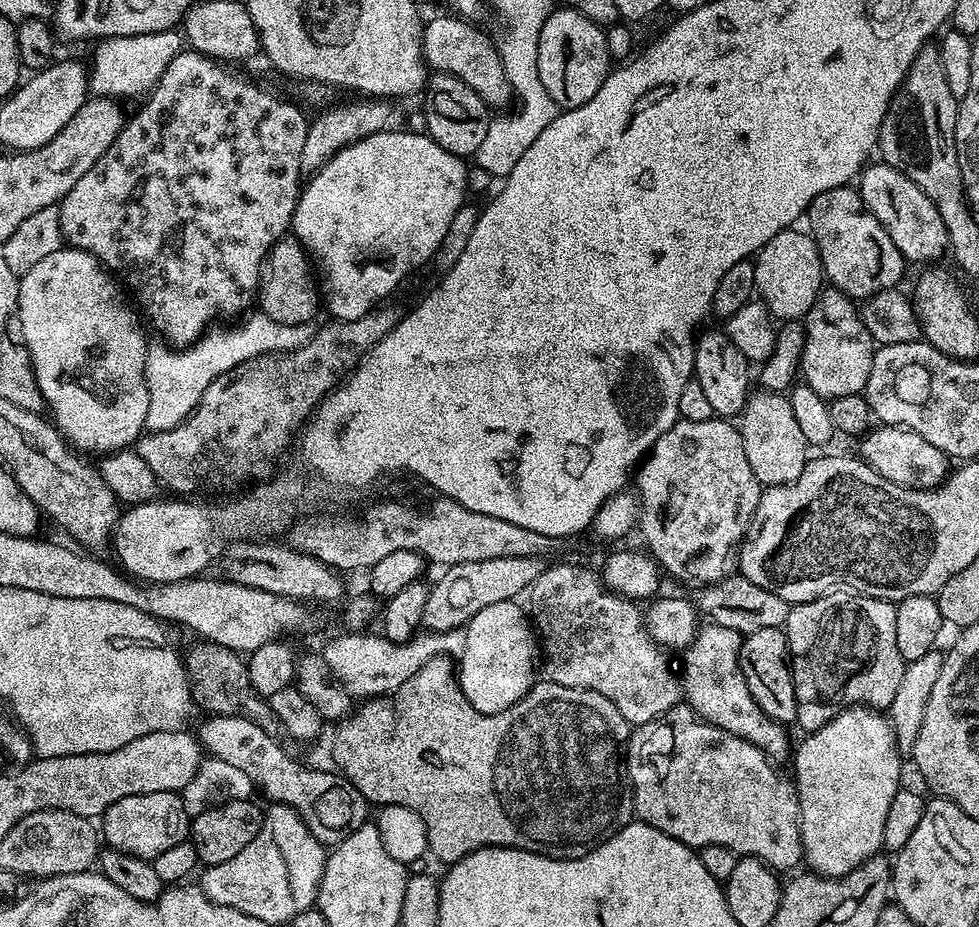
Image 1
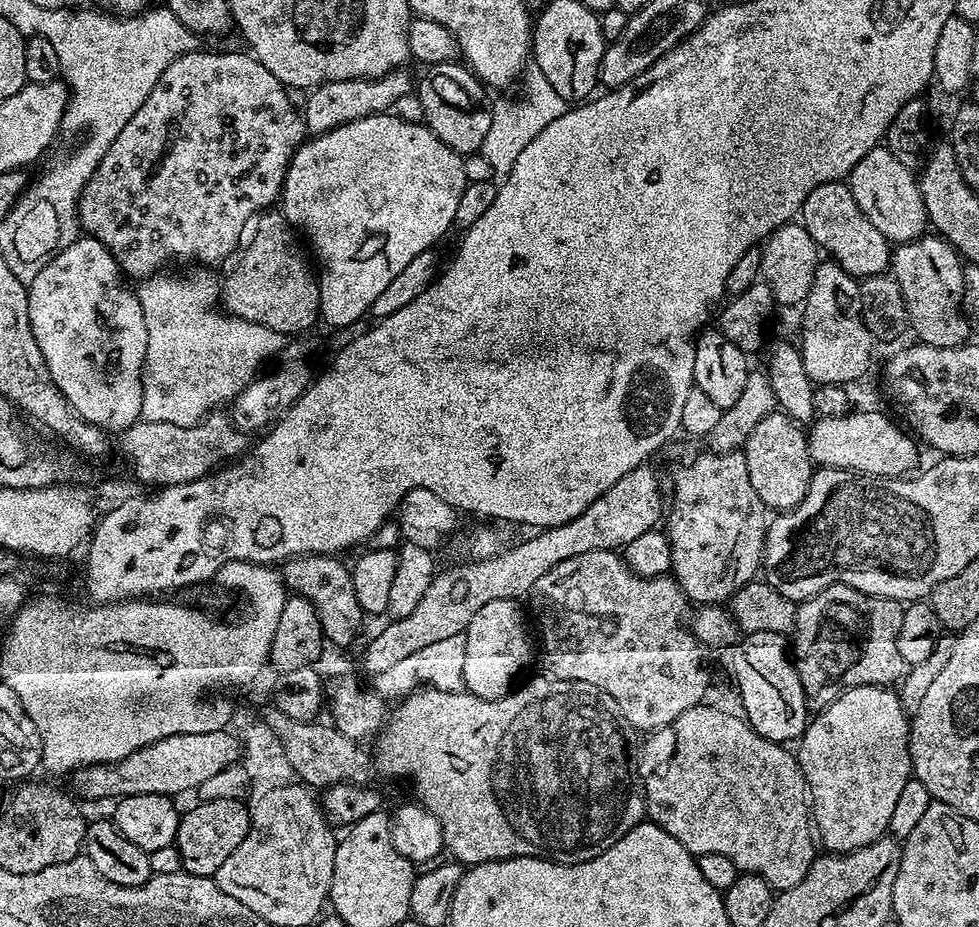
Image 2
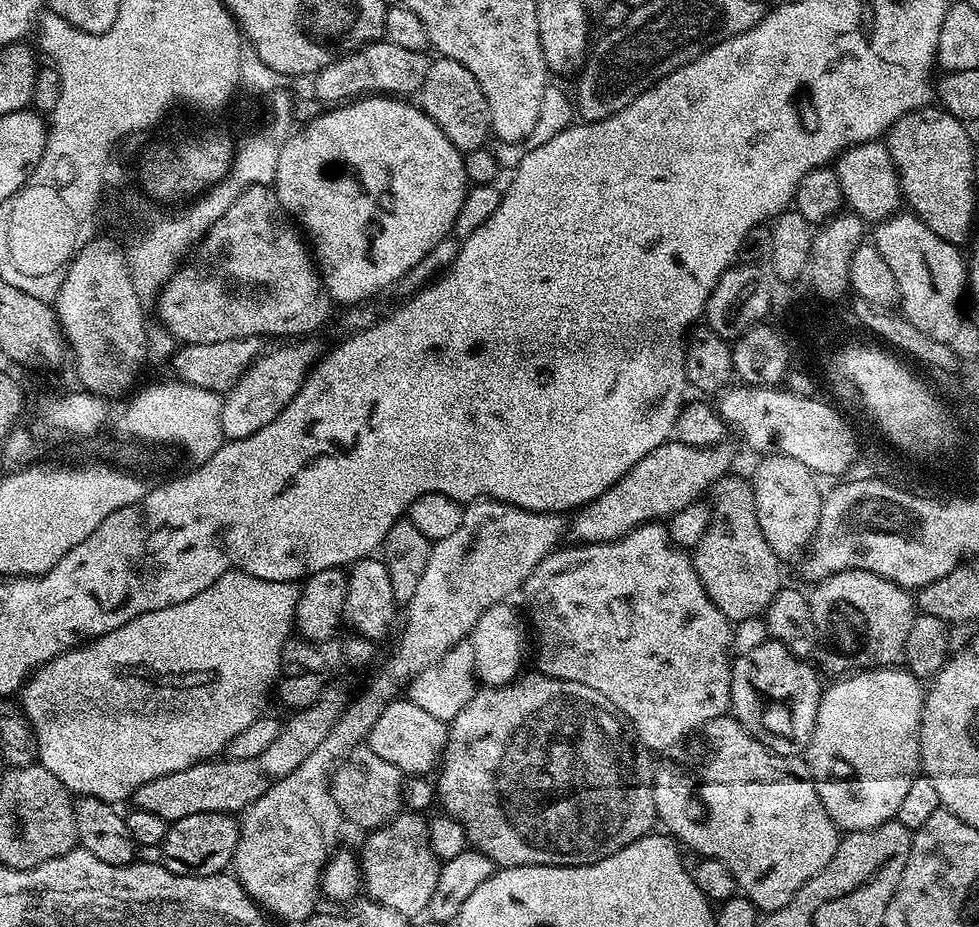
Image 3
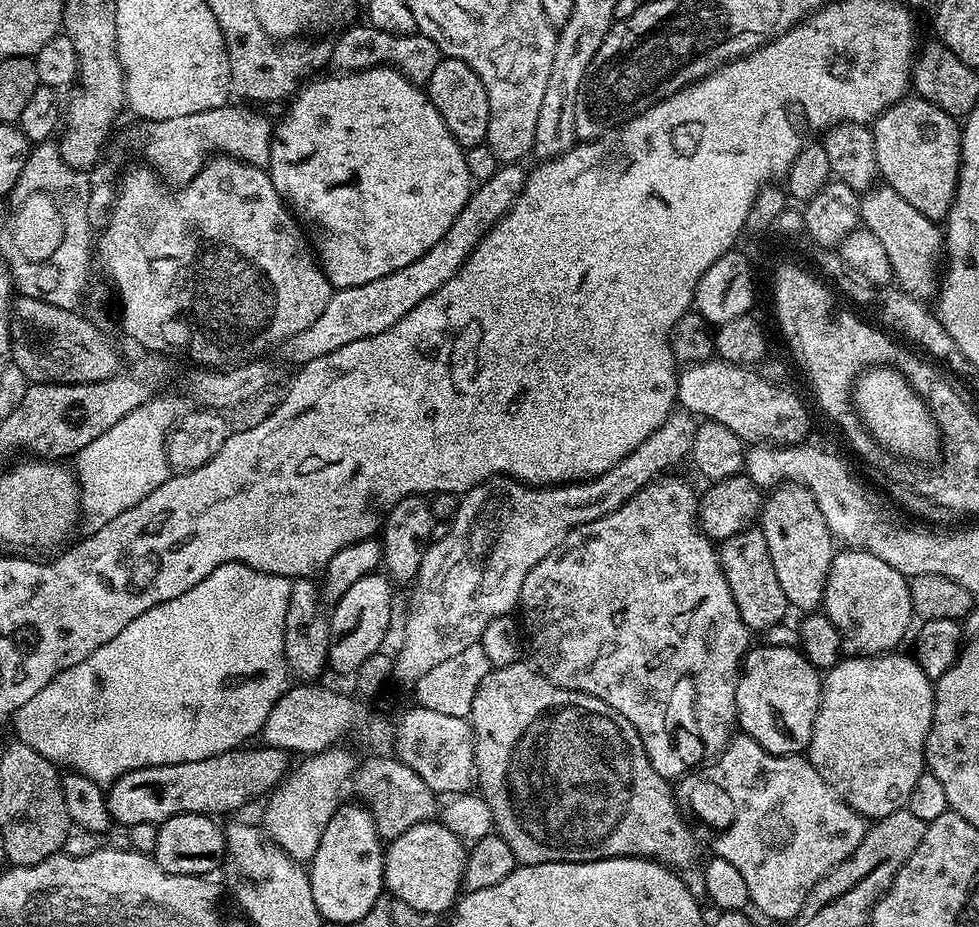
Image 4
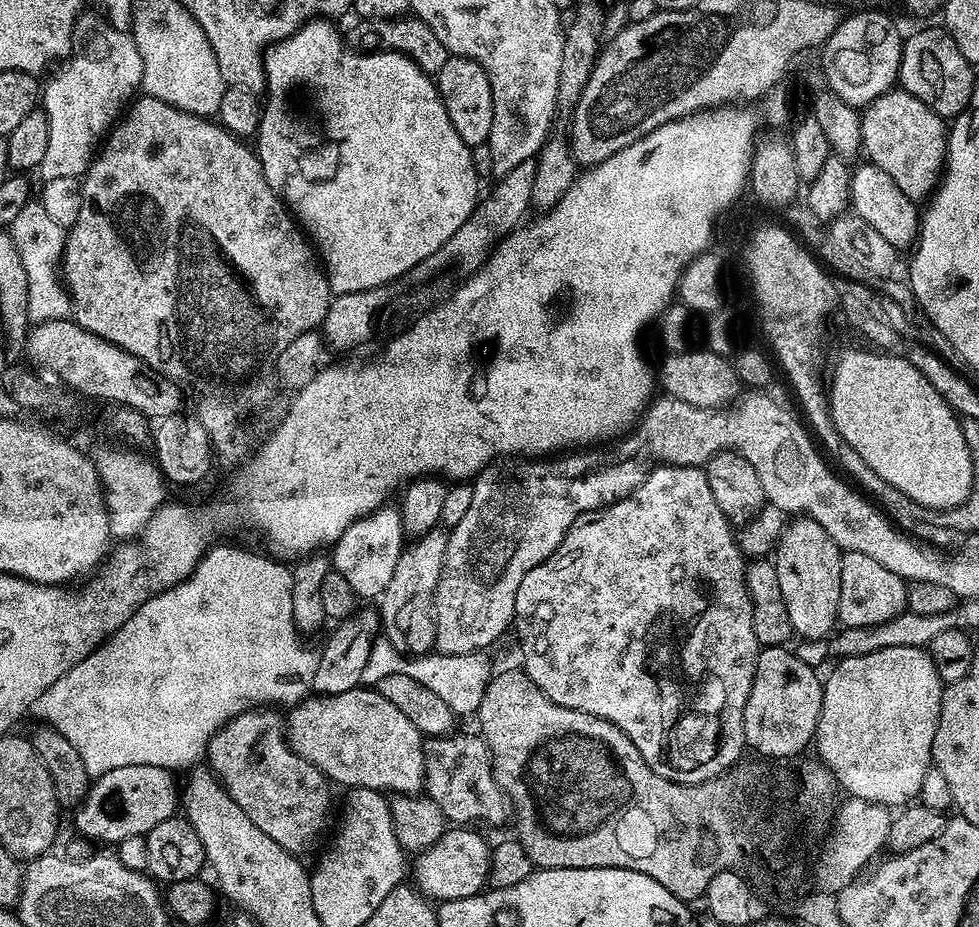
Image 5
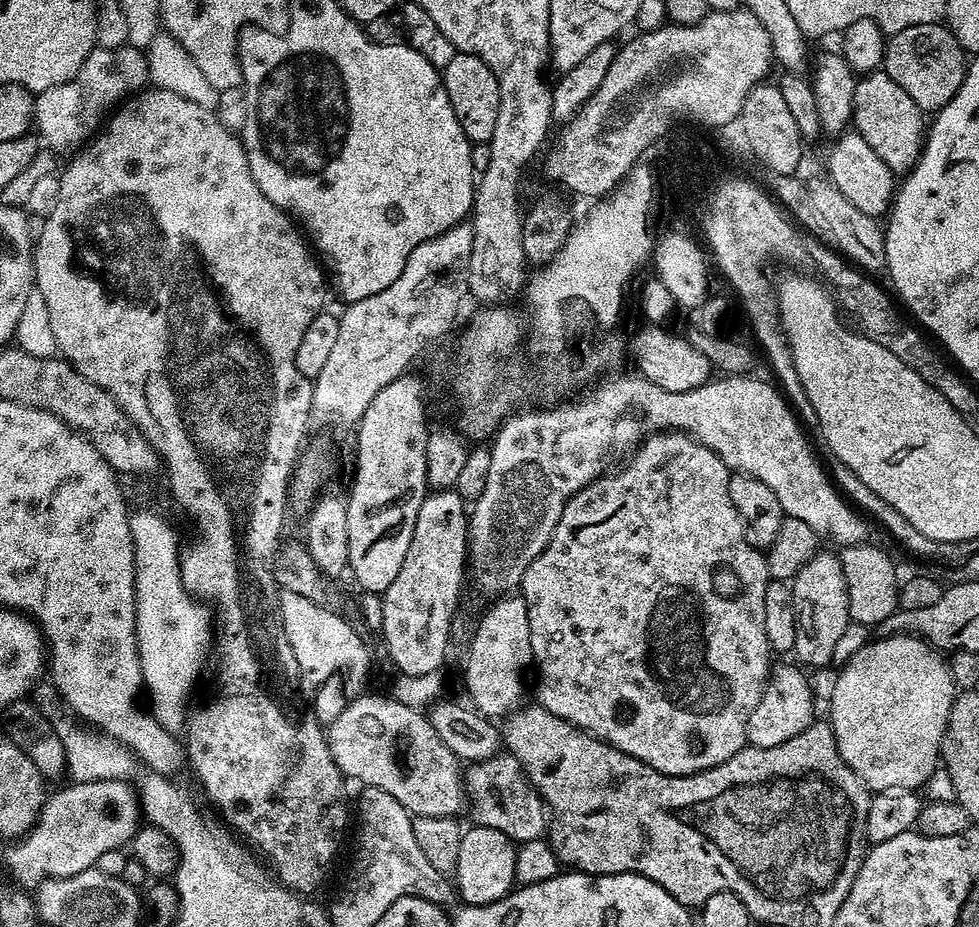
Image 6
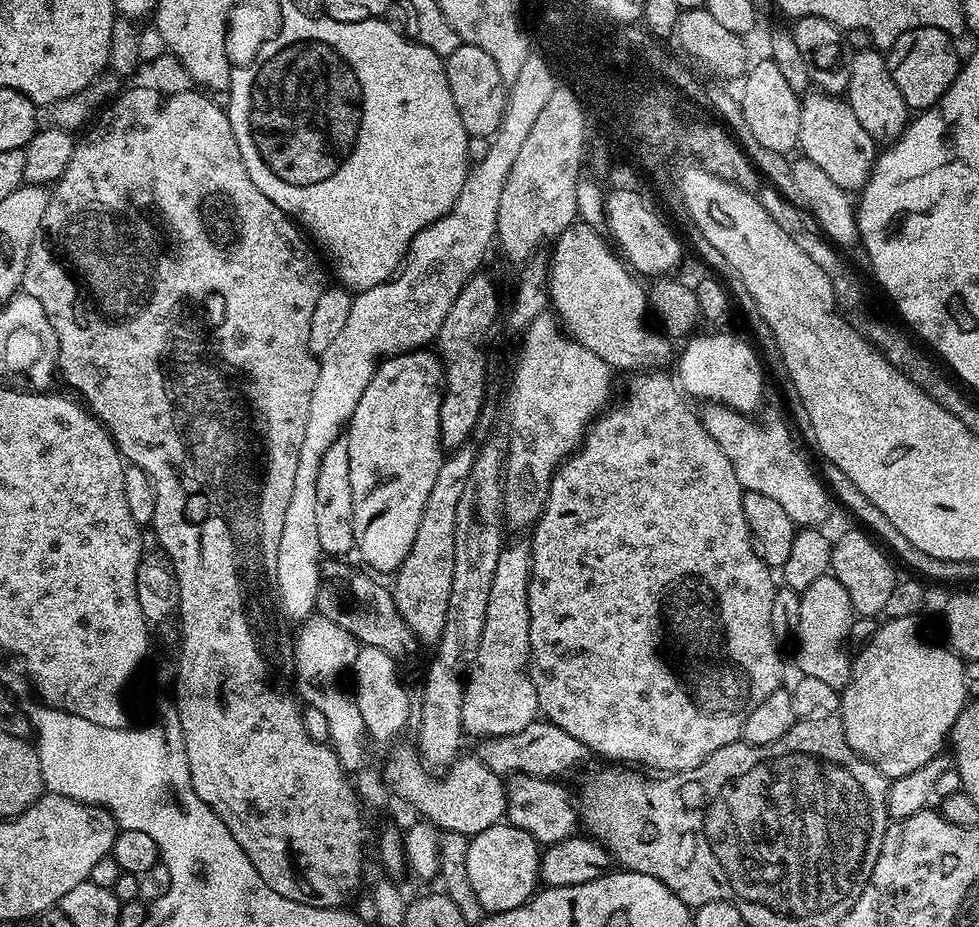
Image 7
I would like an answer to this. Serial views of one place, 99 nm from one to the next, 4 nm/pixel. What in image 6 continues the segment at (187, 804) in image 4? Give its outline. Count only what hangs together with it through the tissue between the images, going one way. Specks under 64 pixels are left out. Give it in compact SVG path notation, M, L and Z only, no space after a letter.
M95 780L94 782L72 782L69 788L60 788L45 799L36 825L19 840L9 843L4 852L4 864L17 885L32 890L43 882L54 878L70 878L82 874L82 870L97 867L107 852L120 848L131 841L132 835L142 824L141 802L135 787L128 780Z

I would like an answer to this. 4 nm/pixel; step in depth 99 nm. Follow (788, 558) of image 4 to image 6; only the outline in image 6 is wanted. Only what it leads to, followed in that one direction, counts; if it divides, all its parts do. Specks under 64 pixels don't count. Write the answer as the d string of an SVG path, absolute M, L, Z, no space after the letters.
M817 551L816 555L806 562L806 566L798 570L798 574L790 582L790 587L796 615L795 659L809 669L831 665L836 654L838 638L842 637L849 624L848 587L839 555L835 551L833 553Z

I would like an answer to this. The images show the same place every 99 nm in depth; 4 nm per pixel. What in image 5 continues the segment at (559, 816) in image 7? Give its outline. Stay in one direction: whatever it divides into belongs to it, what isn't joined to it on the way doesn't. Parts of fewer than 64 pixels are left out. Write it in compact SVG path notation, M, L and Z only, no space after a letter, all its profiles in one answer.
M433 736L424 741L424 780L427 795L442 810L445 821L456 826L472 826L475 820L500 824L509 819L504 791L492 773L492 755L483 736Z

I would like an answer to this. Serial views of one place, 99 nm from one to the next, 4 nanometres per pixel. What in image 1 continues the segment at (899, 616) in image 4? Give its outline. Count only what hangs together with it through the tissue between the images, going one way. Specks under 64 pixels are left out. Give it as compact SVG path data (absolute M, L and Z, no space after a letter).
M837 590L827 592L824 596L814 598L805 604L793 604L788 609L786 631L788 634L788 655L792 669L792 681L794 682L794 698L796 699L796 724L801 728L801 733L816 732L822 726L826 726L839 712L845 712L848 708L863 706L871 710L887 710L890 702L894 702L894 693L902 683L905 661L902 654L898 654L898 638L894 634L896 625L896 604L891 600L879 600L873 596L862 596L859 592Z

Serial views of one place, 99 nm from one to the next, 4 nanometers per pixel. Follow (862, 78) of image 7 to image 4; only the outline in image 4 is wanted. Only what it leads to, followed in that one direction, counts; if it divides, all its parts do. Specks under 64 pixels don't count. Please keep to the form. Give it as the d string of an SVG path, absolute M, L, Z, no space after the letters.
M912 94L897 104L891 104L884 113L876 117L871 125L874 134L874 154L876 155L876 171L879 179L887 187L898 190L918 214L926 214L926 218L937 222L943 221L952 209L956 197L956 187L960 177L960 134L961 125L957 117L946 114L946 110L938 110L930 102Z

